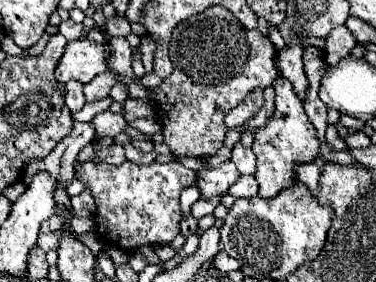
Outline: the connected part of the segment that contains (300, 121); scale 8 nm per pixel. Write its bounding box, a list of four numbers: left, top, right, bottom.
[252,76,320,198]

